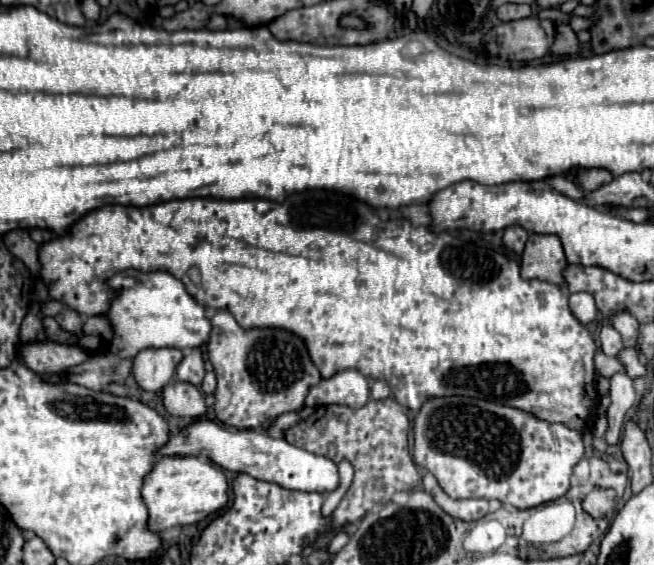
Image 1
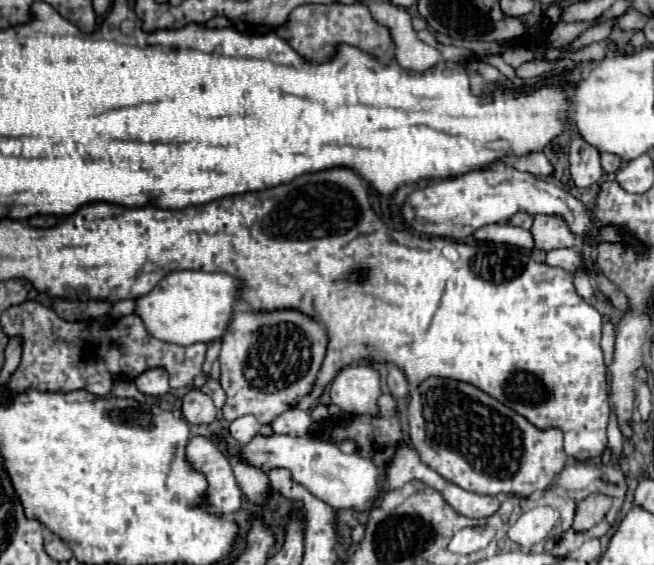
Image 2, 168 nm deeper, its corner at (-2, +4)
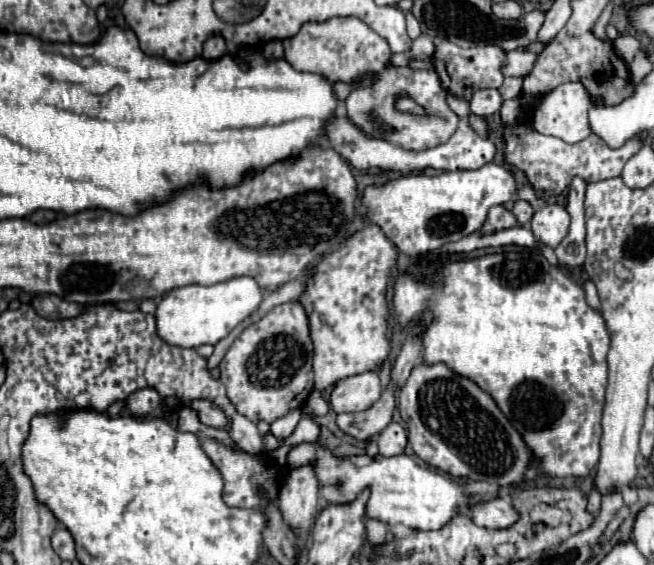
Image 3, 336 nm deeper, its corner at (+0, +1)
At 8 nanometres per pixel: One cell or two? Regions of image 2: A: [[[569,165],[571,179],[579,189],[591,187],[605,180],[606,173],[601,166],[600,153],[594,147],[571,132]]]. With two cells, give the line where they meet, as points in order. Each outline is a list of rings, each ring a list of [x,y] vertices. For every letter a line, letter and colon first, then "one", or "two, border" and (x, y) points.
A: one

